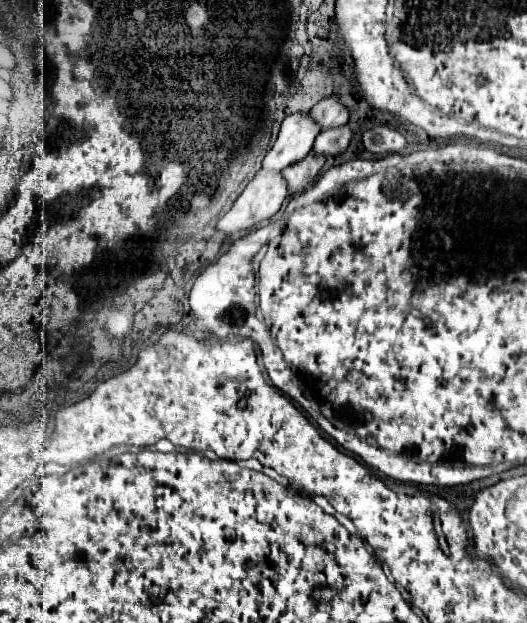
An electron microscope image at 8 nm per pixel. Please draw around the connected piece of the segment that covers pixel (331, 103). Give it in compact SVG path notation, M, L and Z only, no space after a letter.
M329 96L311 108L311 118L319 122L323 128L341 126L349 120L349 108L343 106L337 96Z

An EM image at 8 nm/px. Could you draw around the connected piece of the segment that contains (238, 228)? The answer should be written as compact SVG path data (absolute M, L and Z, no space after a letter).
M261 168L239 194L231 210L219 218L217 228L227 236L253 230L257 224L275 216L285 198L287 182L281 172L267 172Z

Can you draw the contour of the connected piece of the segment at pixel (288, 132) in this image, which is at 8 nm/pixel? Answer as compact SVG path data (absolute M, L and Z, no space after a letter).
M295 112L281 122L279 136L263 160L263 168L283 170L307 156L313 140L319 134L319 124L309 118L309 112Z

